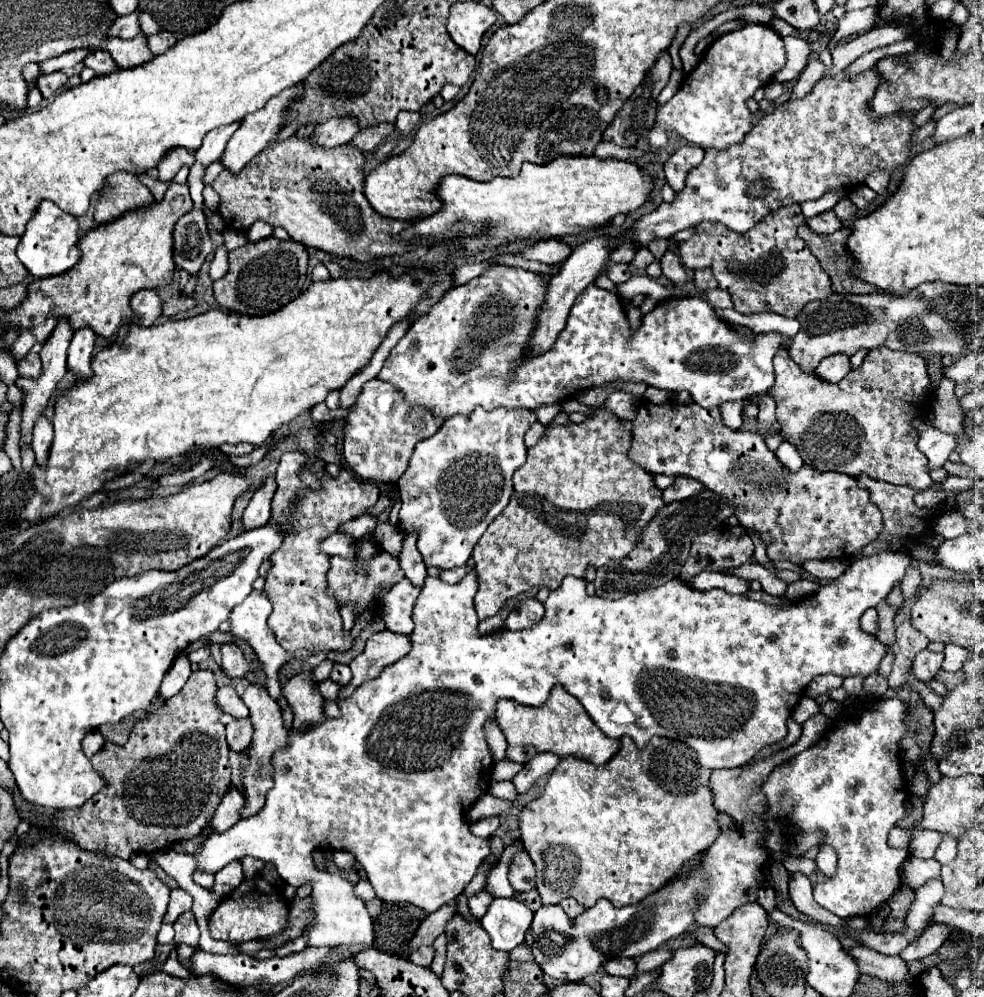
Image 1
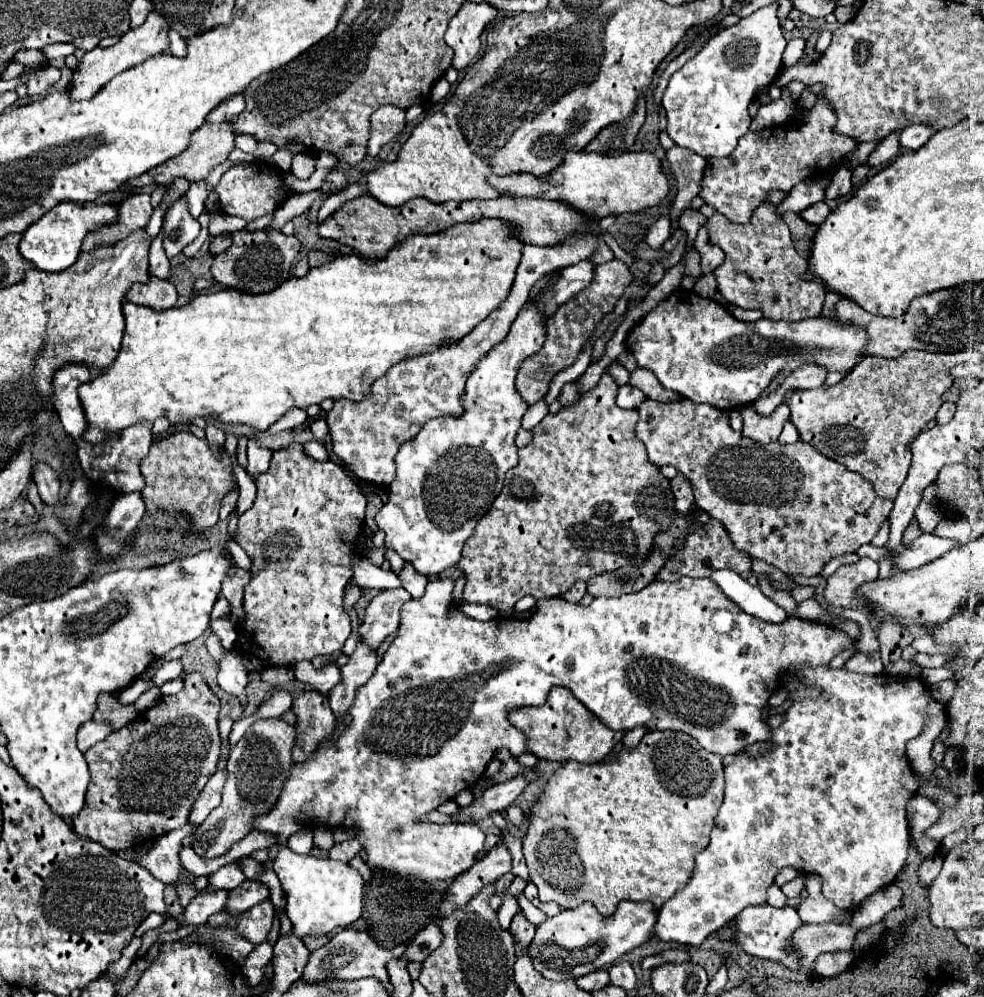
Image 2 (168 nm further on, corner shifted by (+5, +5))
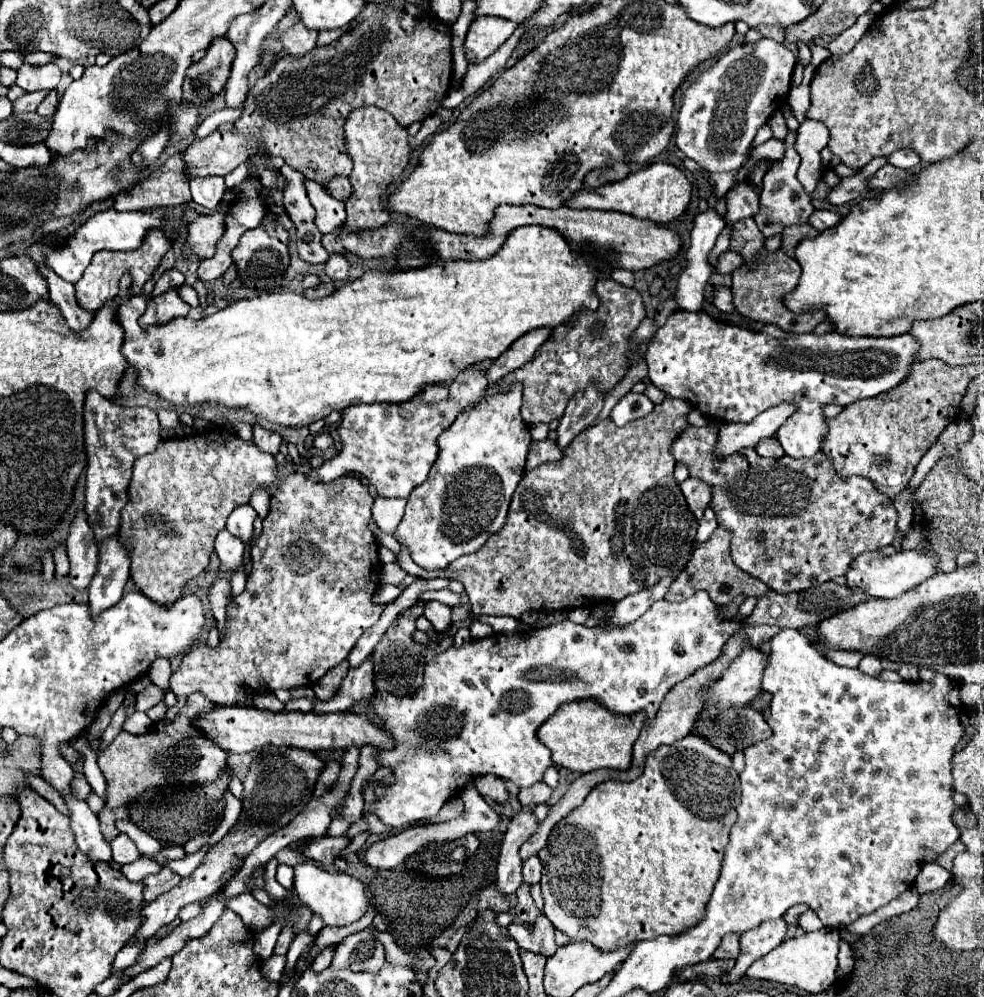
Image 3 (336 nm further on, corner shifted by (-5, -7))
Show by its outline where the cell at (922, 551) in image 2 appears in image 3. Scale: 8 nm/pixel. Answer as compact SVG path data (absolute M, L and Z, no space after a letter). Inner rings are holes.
M865 551L857 555L857 559L853 559L853 563L849 565L849 571L845 573L845 579L847 579L847 587L851 589L861 587L861 591L865 591L871 599L885 599L885 597L891 599L917 587L919 583L935 575L937 561L939 561L937 557L923 555L919 551L897 551L891 557L883 555L881 551Z

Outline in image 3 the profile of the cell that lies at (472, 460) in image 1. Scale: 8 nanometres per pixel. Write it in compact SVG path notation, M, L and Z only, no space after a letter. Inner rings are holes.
M513 385L505 393L483 397L439 435L439 457L425 483L413 489L395 533L399 543L409 547L411 559L419 567L427 571L445 569L457 557L481 549L489 535L503 527L531 445L519 407L521 385Z

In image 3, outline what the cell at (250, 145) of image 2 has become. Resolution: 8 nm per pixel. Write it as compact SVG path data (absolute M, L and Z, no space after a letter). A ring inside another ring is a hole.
M239 165L237 169L225 177L225 191L231 191L231 189L236 188L245 180L245 177L248 176L247 167L245 167L245 165Z

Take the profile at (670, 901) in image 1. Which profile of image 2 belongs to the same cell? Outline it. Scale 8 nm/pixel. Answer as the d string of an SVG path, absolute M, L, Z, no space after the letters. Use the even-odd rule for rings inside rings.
M621 901L613 915L601 915L593 903L581 903L575 909L567 909L557 917L545 919L537 925L535 939L529 945L529 955L533 967L545 977L553 981L583 977L595 969L605 969L615 963L621 955L645 945L651 939L651 931L655 931L655 919L659 911L649 901Z

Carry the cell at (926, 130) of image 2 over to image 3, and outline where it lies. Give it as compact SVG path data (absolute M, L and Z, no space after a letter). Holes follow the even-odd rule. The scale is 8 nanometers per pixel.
M899 149L891 155L887 155L887 163L893 167L901 167L901 169L915 169L921 163L921 159L911 149Z

